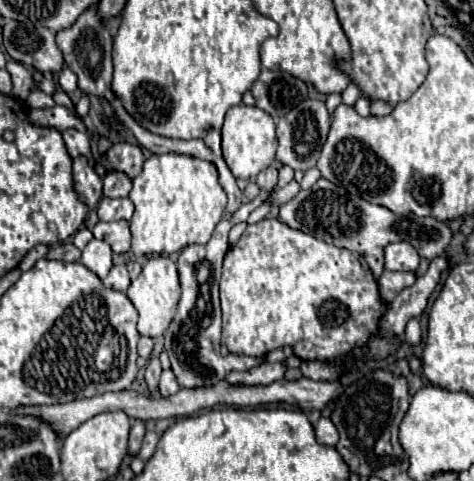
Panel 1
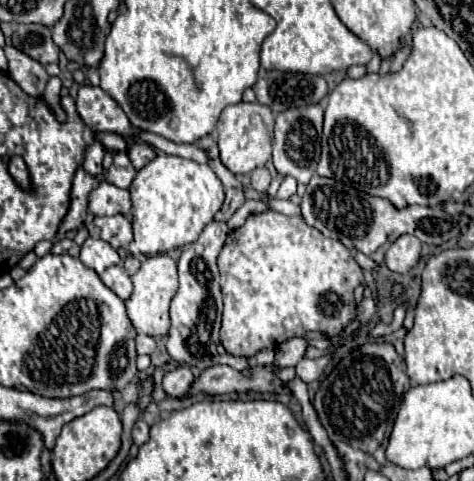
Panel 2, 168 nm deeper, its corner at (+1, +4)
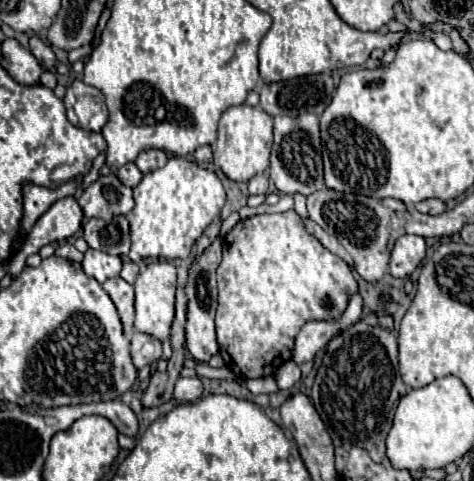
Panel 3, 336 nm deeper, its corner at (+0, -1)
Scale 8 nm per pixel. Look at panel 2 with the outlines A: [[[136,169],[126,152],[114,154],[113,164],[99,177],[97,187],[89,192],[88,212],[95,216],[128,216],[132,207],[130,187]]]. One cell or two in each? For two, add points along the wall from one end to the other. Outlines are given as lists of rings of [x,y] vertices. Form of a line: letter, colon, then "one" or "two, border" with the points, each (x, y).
A: two, border (103, 178), (115, 184), (127, 189)

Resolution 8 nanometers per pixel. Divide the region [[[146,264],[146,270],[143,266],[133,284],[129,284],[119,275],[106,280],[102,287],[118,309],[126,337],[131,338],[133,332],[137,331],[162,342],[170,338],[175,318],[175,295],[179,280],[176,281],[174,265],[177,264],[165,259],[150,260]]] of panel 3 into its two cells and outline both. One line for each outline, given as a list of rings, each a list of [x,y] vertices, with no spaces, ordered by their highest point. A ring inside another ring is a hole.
[[[165,259],[150,260],[146,262],[146,270],[144,266],[138,273],[136,281],[133,282],[135,288],[135,321],[134,329],[137,332],[143,332],[152,336],[159,341],[168,340],[171,336],[172,322],[175,318],[175,295],[179,280],[176,281],[176,262],[166,261]]]
[[[120,275],[106,280],[102,284],[106,293],[109,294],[112,302],[118,309],[120,321],[122,321],[126,337],[131,338],[135,321],[135,288],[129,284]]]

